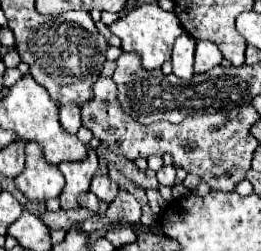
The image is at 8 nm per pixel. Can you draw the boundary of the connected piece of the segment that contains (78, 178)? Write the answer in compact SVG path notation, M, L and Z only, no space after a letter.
M88 149L88 157L84 161L76 163L58 163L58 169L66 177L66 185L60 193L60 207L66 209L76 209L78 201L76 197L80 193L86 193L90 189L90 181L98 169L98 157L94 149Z

